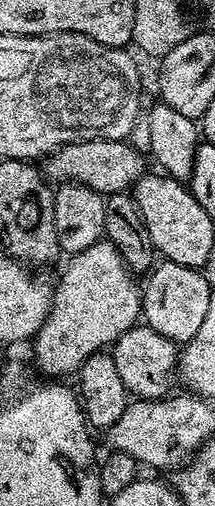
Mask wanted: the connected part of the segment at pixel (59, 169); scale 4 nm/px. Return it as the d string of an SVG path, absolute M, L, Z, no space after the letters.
M84 139L72 143L63 143L58 150L51 151L49 155L45 156L44 164L46 163L46 167L44 166L44 174L47 180L58 185L85 183L87 187L91 187L92 190L97 191L103 197L121 195L129 192L141 175L147 174L146 159L147 156L143 152L131 147L129 142L121 139Z

